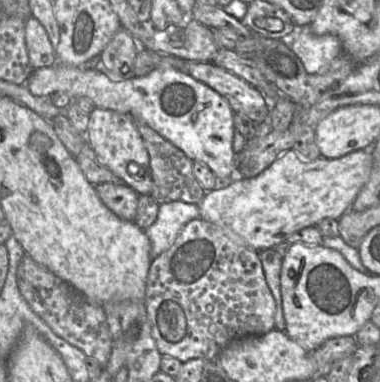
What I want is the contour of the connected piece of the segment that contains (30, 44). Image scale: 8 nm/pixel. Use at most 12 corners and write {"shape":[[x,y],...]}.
{"shape":[[25,22],[25,41],[33,69],[58,61],[44,26]]}

